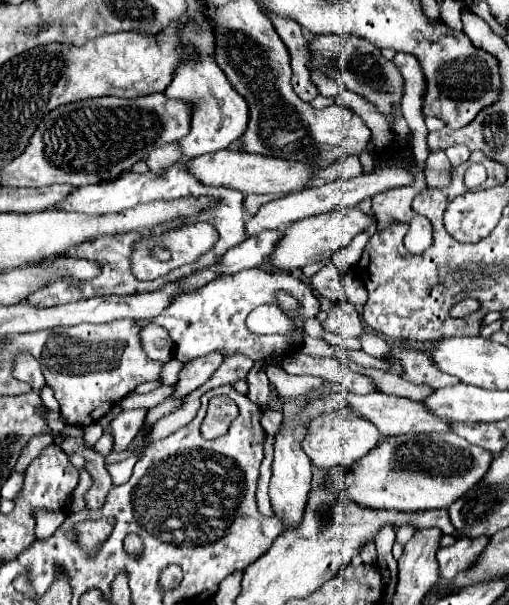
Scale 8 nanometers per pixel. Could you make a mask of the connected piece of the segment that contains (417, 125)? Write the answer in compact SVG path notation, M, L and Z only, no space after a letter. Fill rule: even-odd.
M396 53L392 63L400 69L402 79L404 79L404 117L408 121L408 127L415 135L413 138L413 155L417 159L415 162L424 168L429 151L426 141L428 129L424 125L424 117L420 117L420 105L422 105L422 91L424 91L424 77L420 71L420 65L416 63L416 57L406 55L406 53Z

